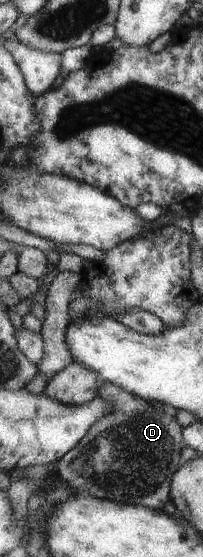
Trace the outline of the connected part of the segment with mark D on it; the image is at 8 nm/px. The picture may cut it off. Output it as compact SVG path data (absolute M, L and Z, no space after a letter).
M102 381L98 397L113 403L114 408L95 422L94 427L87 432L82 443L74 451L70 451L62 460L59 460L58 471L61 472L59 475L73 486L75 493L162 510L167 506L167 502L172 500L172 481L175 474L182 468L181 450L185 446L183 426L166 408L157 406L157 403L151 400L144 400L133 395L116 384Z

